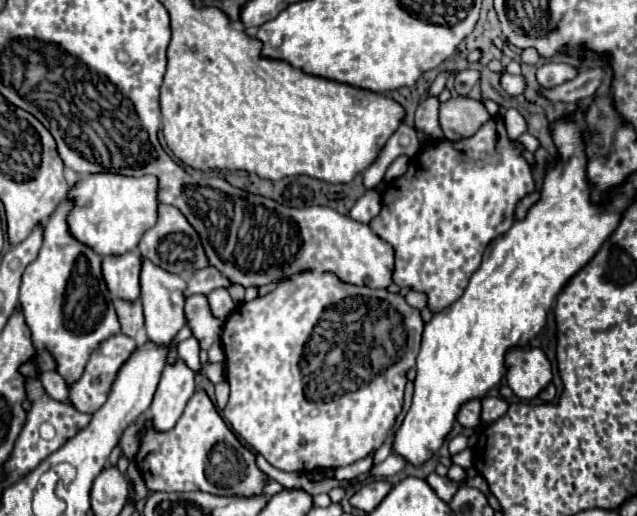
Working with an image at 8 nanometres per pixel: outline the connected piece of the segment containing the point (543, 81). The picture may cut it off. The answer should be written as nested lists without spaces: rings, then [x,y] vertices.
[[[549,62],[537,70],[537,80],[543,88],[553,88],[567,80],[573,80],[575,76],[577,76],[577,68],[563,62]]]

